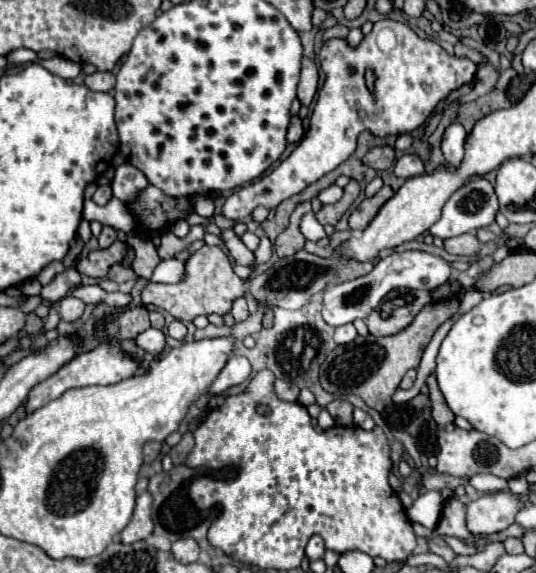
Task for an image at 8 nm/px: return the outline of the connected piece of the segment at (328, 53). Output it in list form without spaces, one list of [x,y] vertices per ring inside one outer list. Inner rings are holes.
[[[391,18],[375,22],[371,34],[367,34],[357,48],[349,48],[341,38],[327,40],[319,52],[319,62],[327,78],[310,115],[307,134],[289,158],[285,158],[271,174],[225,198],[221,208],[225,218],[243,222],[257,206],[275,210],[283,200],[303,192],[309,184],[343,164],[353,154],[357,136],[365,130],[381,138],[417,130],[429,120],[437,104],[447,100],[449,92],[471,82],[477,70],[471,60],[449,56],[439,44],[419,38],[409,26]],[[349,66],[355,68],[355,74],[347,70]],[[367,70],[373,70],[375,74],[373,90],[365,84]]]

